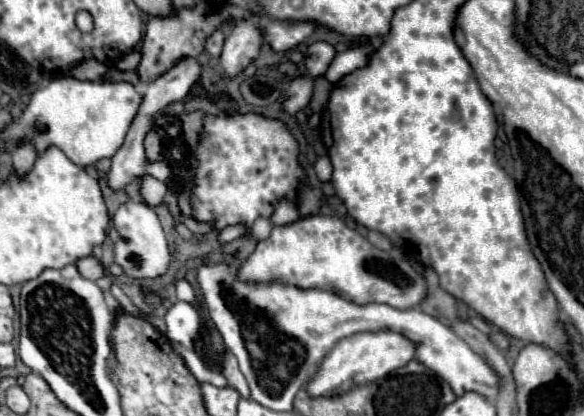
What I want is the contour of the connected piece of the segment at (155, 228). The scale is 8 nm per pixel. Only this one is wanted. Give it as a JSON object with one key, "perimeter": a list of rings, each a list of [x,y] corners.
{"perimeter":[[[127,201],[117,209],[113,225],[119,231],[119,241],[115,243],[115,263],[123,267],[125,275],[133,279],[153,279],[167,271],[171,261],[169,243],[153,207],[143,201]]]}

